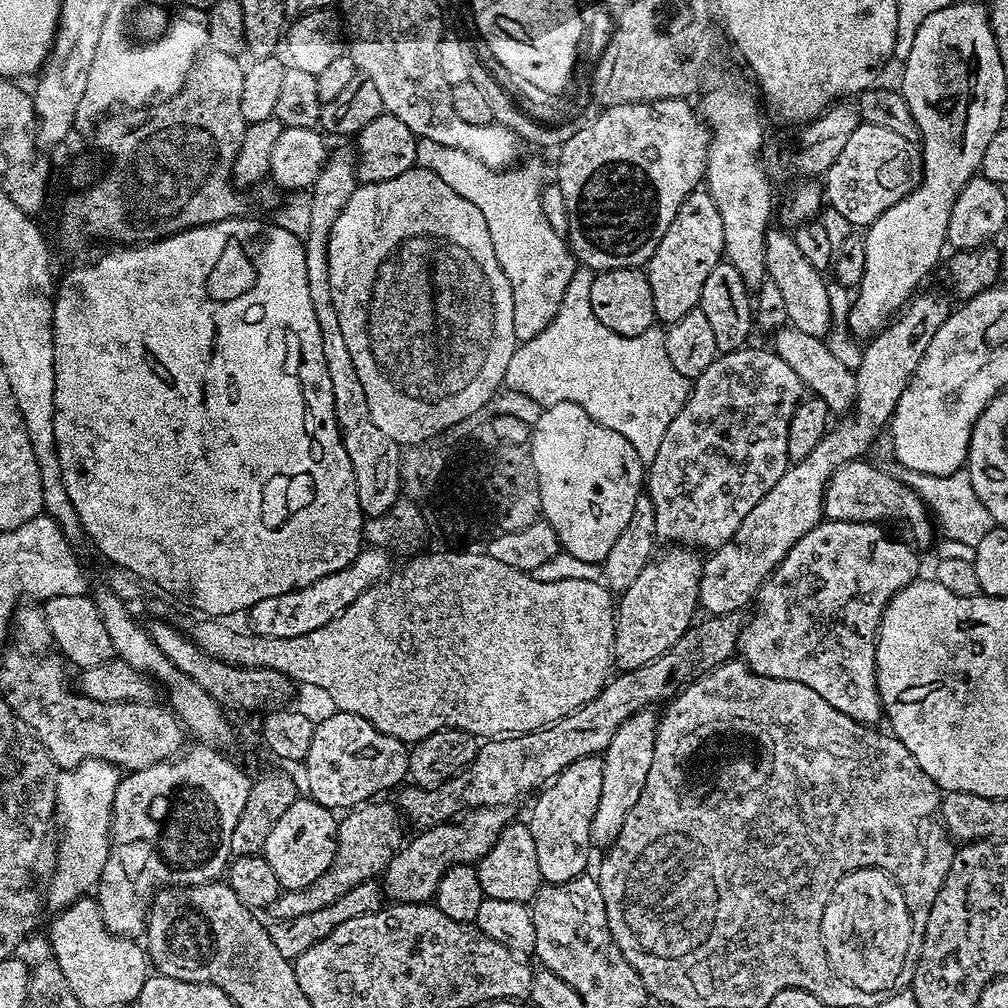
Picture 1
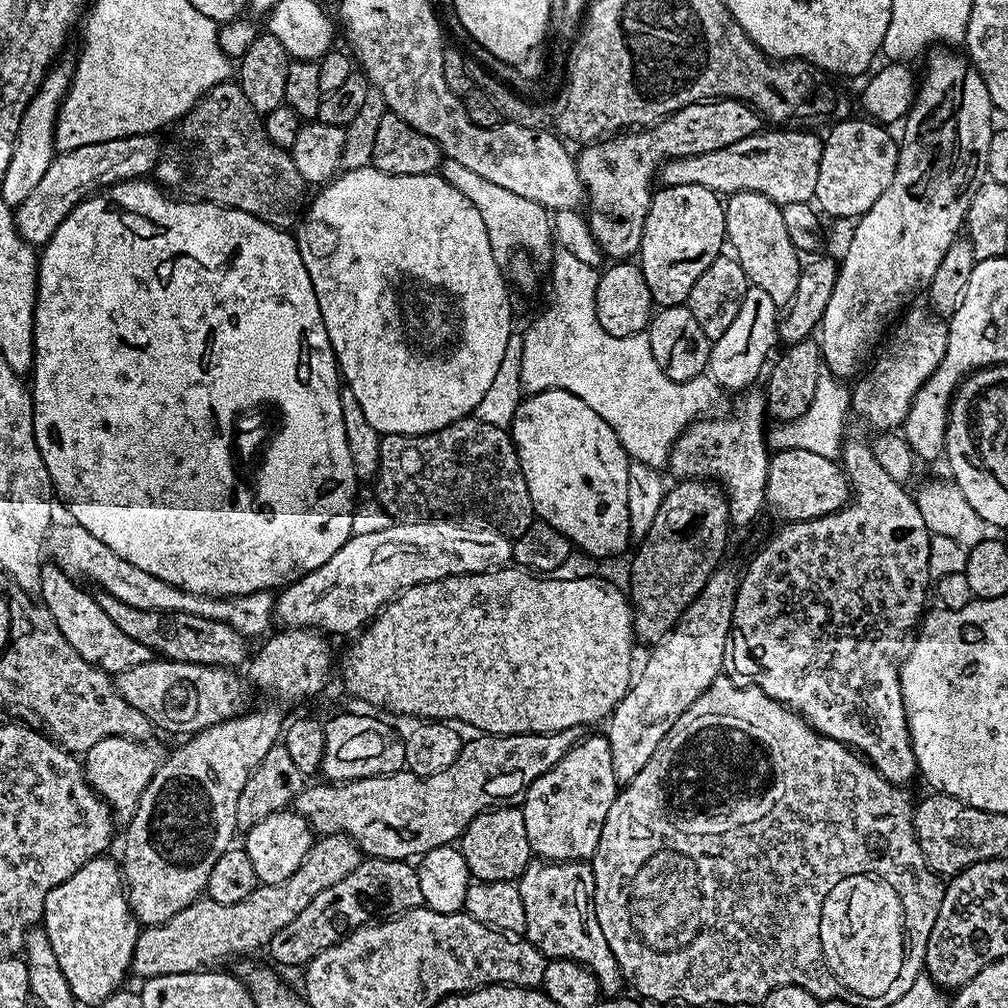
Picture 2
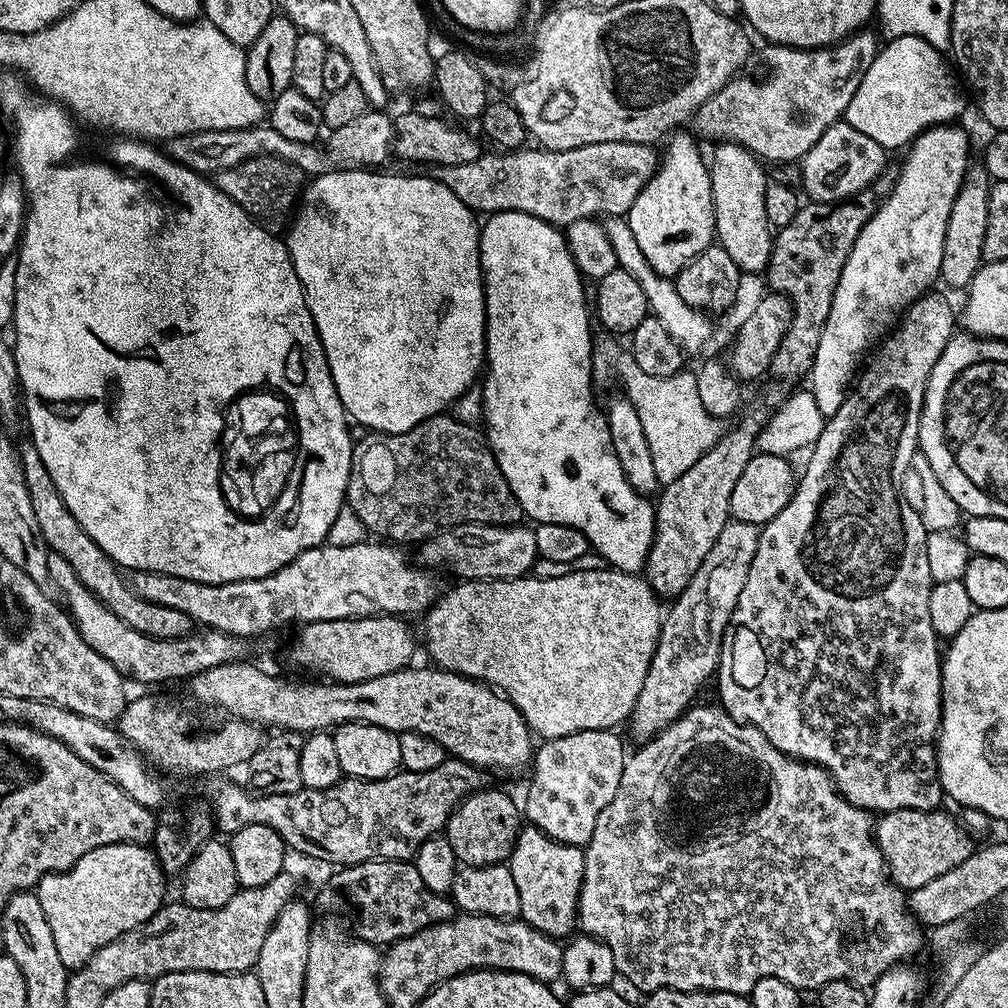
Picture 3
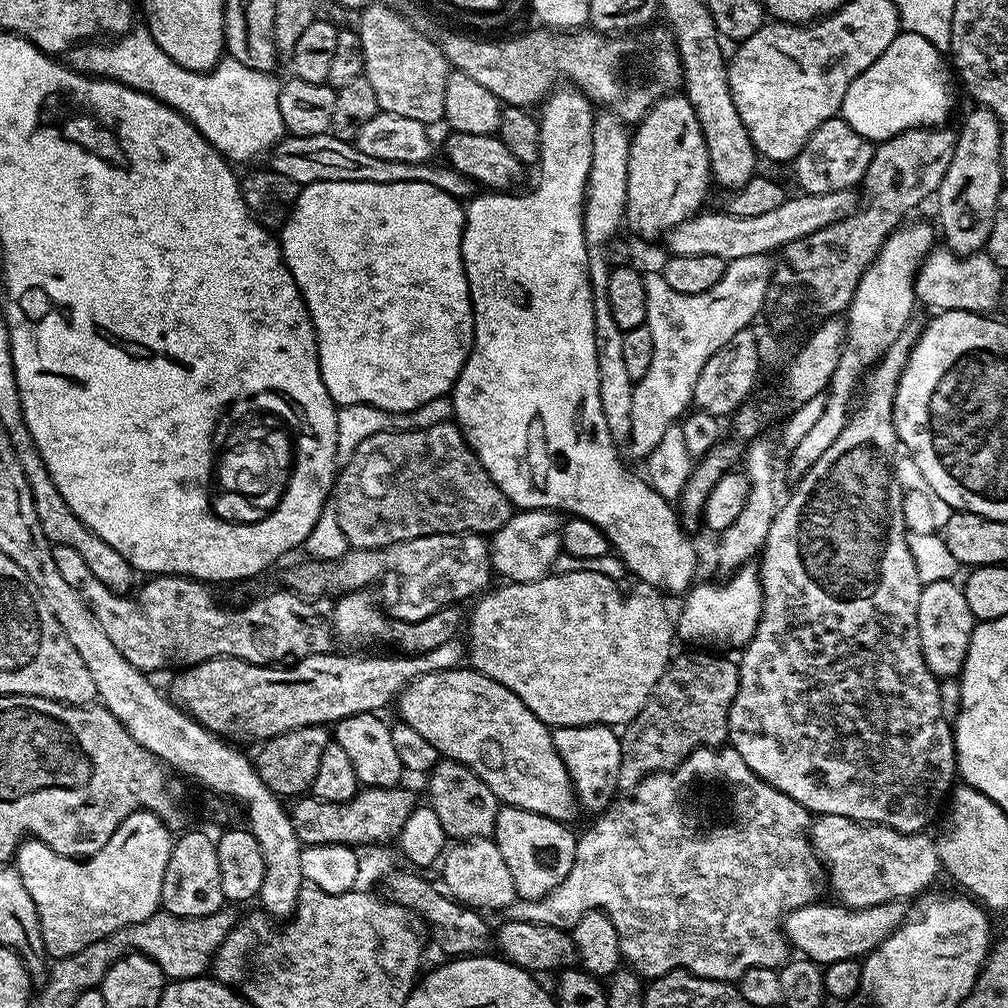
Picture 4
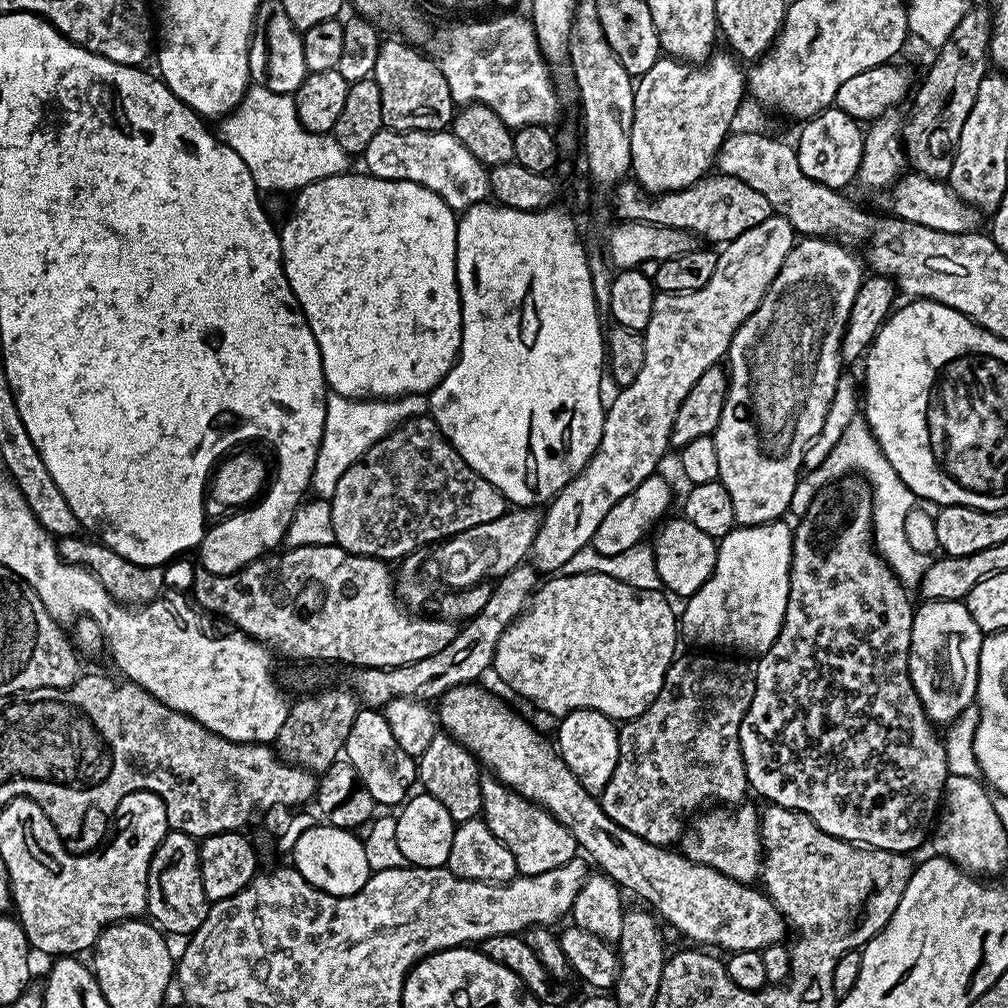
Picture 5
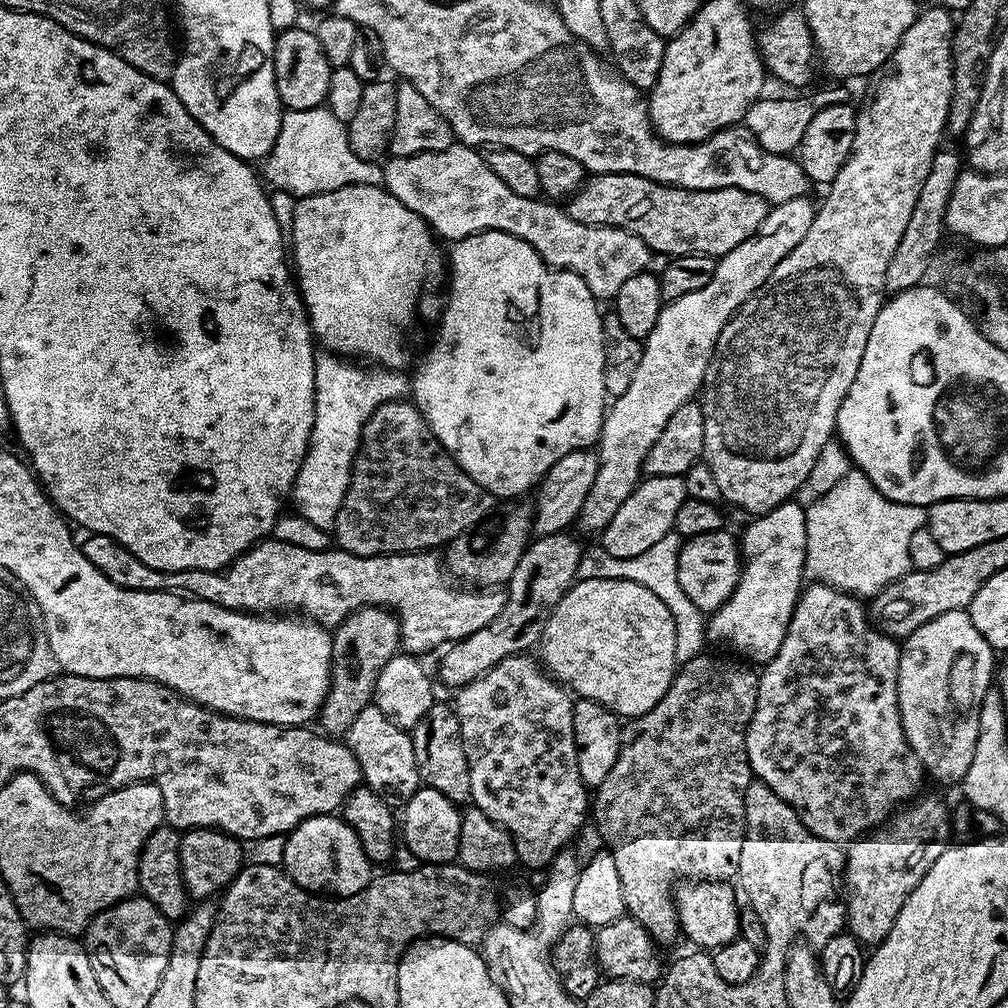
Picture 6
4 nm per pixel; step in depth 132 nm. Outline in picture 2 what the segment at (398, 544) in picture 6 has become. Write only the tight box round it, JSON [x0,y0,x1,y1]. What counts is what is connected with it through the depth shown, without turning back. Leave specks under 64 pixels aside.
[374,418,534,538]

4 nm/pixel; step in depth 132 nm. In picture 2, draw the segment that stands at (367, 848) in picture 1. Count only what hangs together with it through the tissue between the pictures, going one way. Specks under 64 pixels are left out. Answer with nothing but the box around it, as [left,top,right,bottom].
[131,836,362,981]

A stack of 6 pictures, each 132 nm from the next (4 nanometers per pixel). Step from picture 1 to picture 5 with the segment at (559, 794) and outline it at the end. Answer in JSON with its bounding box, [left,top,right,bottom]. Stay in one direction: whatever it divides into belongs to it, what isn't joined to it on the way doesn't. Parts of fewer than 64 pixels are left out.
[554,710,620,797]

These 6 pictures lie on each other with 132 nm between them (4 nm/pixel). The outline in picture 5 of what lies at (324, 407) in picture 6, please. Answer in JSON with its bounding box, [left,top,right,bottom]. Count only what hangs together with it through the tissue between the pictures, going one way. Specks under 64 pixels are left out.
[311,393,429,501]

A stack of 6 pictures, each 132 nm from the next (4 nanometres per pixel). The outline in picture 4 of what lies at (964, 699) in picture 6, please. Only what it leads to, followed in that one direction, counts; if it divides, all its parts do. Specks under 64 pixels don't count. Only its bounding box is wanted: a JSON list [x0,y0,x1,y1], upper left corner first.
[918,580,974,678]

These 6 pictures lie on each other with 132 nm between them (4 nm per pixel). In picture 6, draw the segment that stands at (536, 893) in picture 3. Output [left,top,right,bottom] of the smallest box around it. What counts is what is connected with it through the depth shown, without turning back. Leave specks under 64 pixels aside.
[454,655,590,869]

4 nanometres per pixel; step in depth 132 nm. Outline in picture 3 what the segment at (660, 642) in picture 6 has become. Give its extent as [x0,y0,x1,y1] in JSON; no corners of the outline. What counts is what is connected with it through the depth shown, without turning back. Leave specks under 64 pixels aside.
[422,568,662,740]

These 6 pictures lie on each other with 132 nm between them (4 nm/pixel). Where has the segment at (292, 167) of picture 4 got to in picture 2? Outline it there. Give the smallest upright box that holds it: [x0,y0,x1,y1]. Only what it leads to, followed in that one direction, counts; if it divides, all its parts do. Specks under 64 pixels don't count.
[15,130,824,248]

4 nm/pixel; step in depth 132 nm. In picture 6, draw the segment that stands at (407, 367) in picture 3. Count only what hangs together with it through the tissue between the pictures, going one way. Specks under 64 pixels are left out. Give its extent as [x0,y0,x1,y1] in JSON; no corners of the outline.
[290,184,446,370]

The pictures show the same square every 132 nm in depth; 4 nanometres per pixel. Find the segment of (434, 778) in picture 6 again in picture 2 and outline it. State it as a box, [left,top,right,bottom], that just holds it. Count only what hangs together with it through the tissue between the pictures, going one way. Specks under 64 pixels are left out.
[458,806,534,882]

